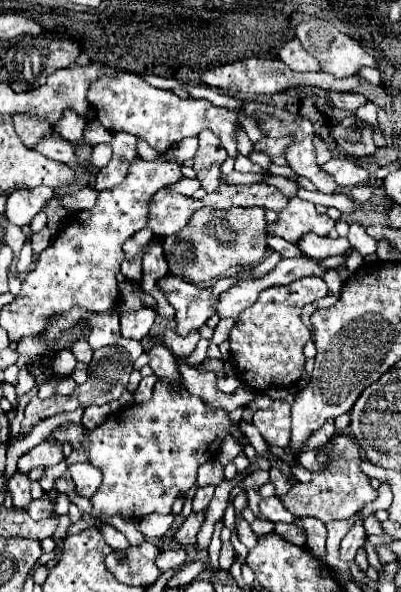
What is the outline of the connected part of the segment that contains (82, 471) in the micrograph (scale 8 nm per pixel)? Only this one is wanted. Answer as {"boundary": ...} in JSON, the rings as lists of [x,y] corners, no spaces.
{"boundary":[[[90,462],[72,464],[70,474],[72,474],[72,480],[76,484],[76,494],[82,498],[88,498],[88,500],[96,494],[96,490],[102,484],[102,470],[92,466]]]}

